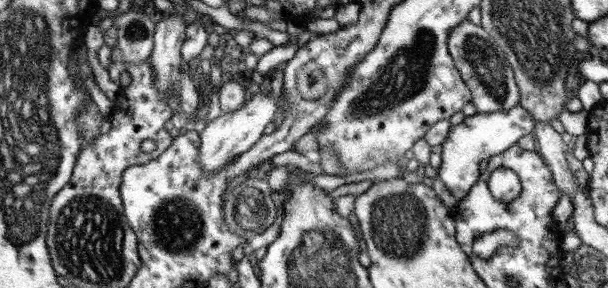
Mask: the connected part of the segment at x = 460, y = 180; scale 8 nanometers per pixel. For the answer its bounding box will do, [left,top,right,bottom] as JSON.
[438,104,535,203]

